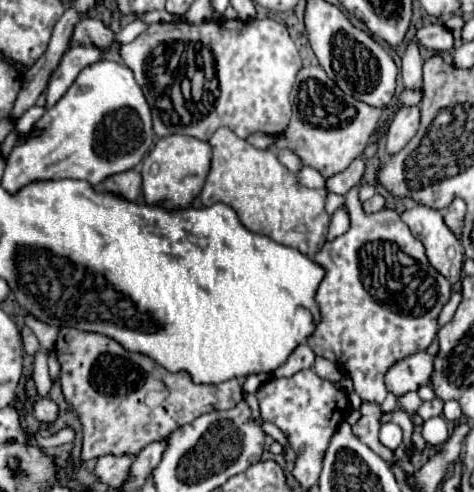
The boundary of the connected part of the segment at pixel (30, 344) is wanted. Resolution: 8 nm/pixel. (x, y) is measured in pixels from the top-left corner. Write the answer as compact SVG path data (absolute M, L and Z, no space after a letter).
M23 326L21 334L23 334L23 348L25 348L25 352L33 356L33 354L39 350L39 340L37 340L37 336L31 332L29 326Z

